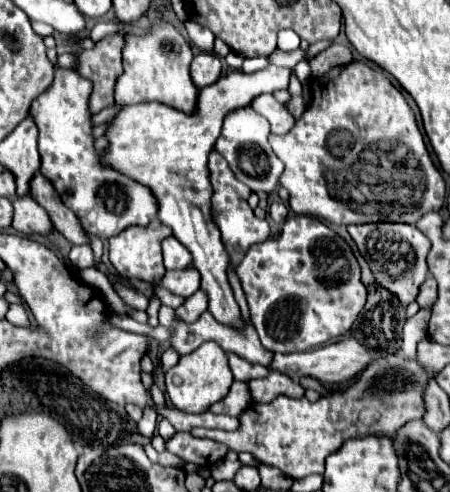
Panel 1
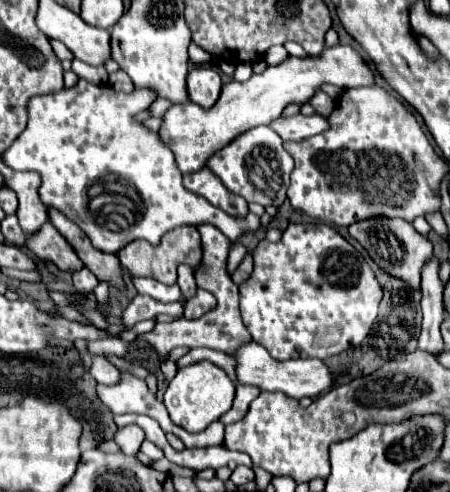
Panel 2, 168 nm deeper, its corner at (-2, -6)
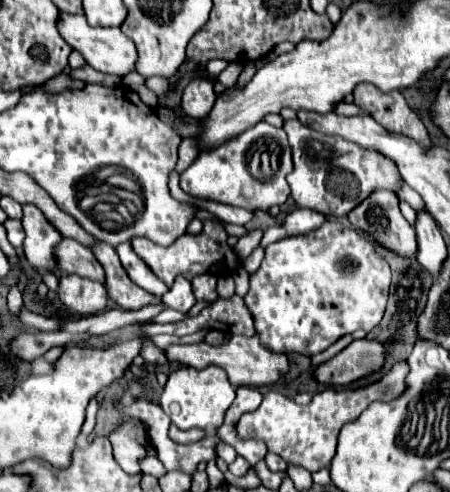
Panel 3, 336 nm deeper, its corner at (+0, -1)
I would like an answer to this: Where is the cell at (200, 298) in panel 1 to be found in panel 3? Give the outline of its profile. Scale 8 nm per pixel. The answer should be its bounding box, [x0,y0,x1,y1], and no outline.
[193,274,217,302]

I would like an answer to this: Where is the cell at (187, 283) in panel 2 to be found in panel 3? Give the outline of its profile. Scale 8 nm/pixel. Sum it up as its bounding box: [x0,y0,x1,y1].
[163,278,197,314]

